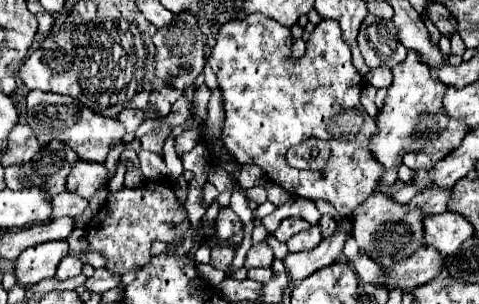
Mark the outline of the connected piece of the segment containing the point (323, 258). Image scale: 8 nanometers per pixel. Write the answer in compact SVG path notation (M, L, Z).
M342 218L336 232L332 236L322 238L322 242L308 250L308 252L298 252L298 254L288 254L284 258L286 272L294 282L304 280L304 276L310 276L312 272L330 266L336 262L336 258L342 254L346 240L352 236L352 220Z

